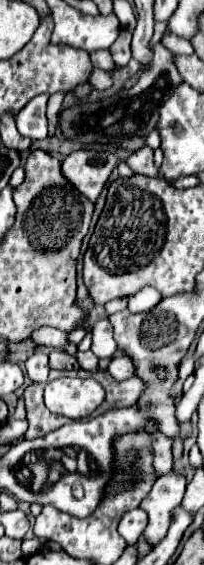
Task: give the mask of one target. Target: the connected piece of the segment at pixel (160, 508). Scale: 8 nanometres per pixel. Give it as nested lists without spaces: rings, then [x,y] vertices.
[[[167,474],[163,478],[157,478],[151,492],[141,500],[139,508],[147,512],[147,528],[143,530],[145,540],[149,546],[159,544],[173,520],[173,510],[181,506],[185,494],[185,476],[181,474]]]

